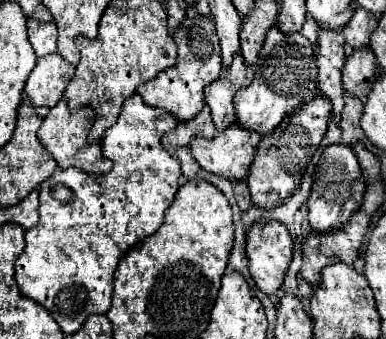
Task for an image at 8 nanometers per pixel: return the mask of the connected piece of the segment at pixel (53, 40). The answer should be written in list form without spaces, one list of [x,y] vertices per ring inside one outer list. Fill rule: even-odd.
[[[29,18],[27,36],[29,36],[29,42],[31,42],[37,58],[43,58],[57,50],[57,26],[53,26],[51,22],[43,24],[43,22]]]

